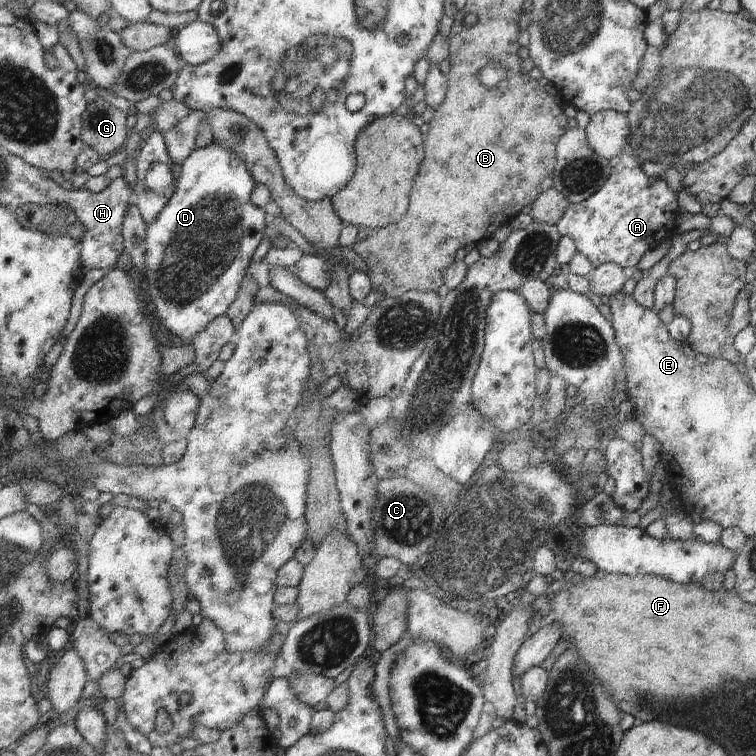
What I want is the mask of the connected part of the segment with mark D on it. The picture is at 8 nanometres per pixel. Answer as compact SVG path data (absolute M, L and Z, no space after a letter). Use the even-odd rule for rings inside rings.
M211 143L185 160L181 167L176 193L169 199L160 217L148 224L147 271L144 287L156 306L160 322L183 341L196 342L203 330L216 318L225 316L237 300L237 292L257 260L256 251L265 238L264 209L251 202L257 186L237 152Z

